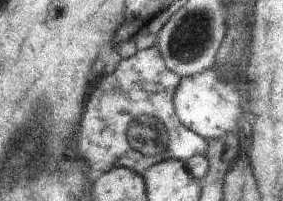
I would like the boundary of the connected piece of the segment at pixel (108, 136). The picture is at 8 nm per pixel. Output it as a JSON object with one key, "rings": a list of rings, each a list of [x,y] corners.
{"rings":[[[158,45],[146,50],[140,49],[132,58],[123,58],[113,74],[103,77],[98,89],[91,95],[88,110],[80,124],[78,139],[80,153],[87,159],[96,175],[110,172],[116,167],[126,167],[145,177],[152,167],[170,159],[188,163],[195,156],[209,156],[209,140],[189,129],[177,115],[175,96],[183,79],[168,67],[164,53]]]}

